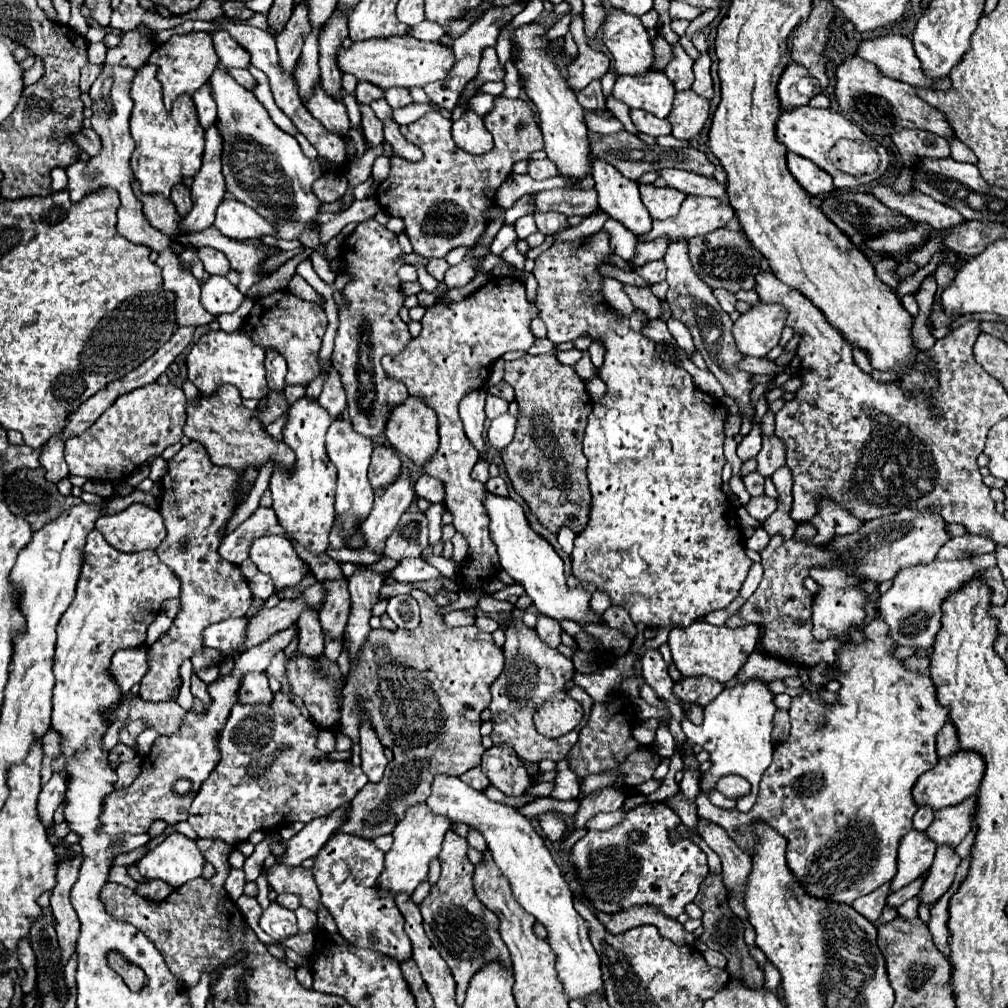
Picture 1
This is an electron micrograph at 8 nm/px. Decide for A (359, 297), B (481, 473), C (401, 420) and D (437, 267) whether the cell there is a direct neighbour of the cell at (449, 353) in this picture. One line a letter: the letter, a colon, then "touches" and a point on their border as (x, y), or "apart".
A: touches (391, 377)
B: touches (473, 477)
C: touches (437, 427)
D: apart

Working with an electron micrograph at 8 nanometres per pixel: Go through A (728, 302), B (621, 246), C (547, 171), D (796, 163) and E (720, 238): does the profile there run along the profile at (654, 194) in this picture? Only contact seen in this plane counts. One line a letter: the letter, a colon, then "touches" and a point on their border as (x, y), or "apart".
A: apart
B: apart
C: apart
D: apart
E: apart

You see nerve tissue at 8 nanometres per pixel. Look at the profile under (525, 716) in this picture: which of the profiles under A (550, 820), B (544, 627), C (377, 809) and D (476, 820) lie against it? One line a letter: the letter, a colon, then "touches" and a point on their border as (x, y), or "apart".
A: apart
B: touches (543, 641)
C: touches (497, 677)
D: apart

